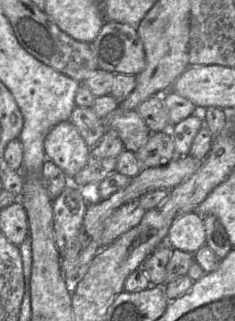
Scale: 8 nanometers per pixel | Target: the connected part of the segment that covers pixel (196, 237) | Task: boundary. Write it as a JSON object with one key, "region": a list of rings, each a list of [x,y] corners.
{"region":[[[192,211],[177,218],[170,227],[167,243],[173,249],[197,252],[206,244],[203,217]]]}

